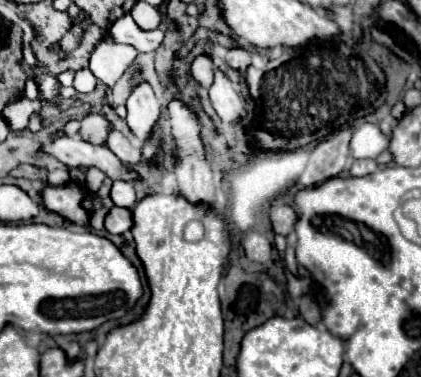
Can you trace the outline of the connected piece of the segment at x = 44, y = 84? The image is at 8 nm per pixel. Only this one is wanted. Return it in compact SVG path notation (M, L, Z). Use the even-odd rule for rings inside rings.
M35 64L33 68L29 68L29 74L33 76L35 84L37 84L37 100L41 102L49 102L51 106L59 106L61 104L61 96L59 96L59 80L55 74L51 74L47 70L47 66L43 64Z

